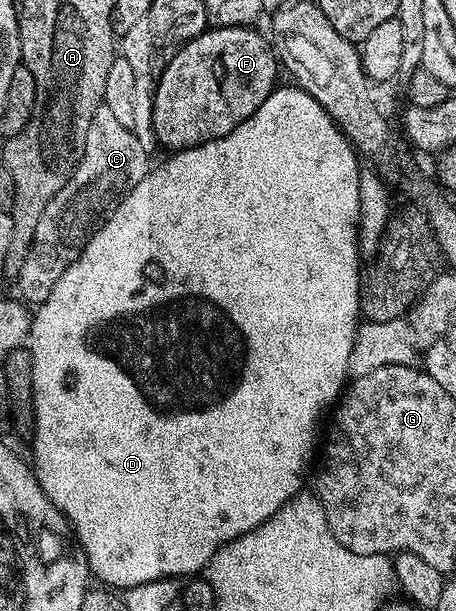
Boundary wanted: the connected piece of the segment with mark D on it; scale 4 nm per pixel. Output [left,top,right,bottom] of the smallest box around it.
[30,86,362,589]

